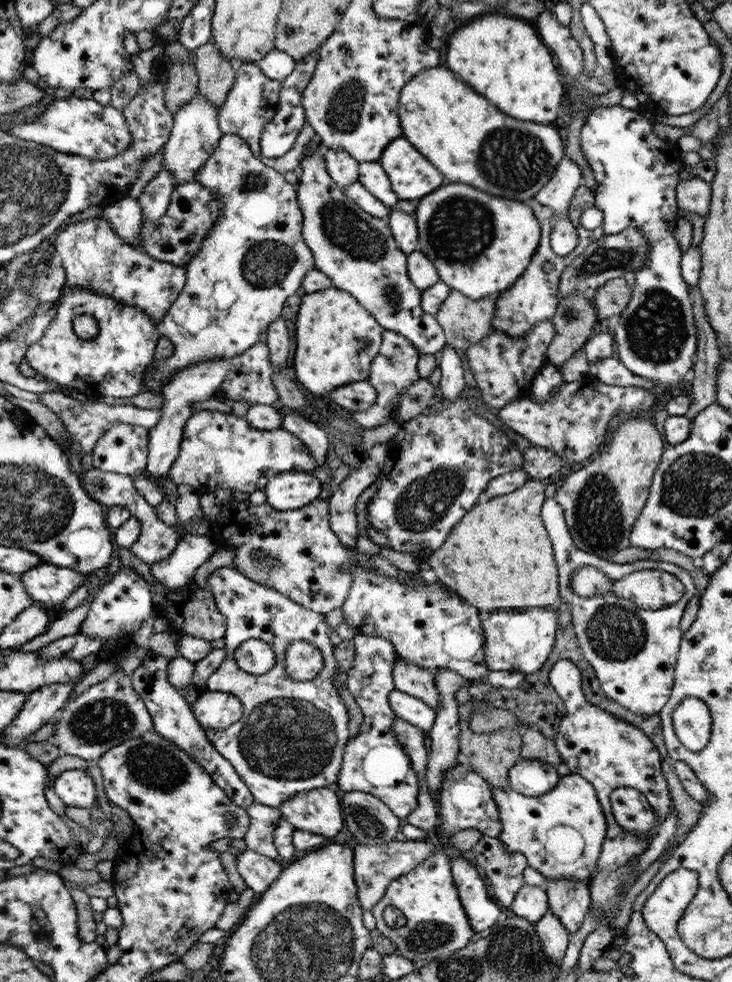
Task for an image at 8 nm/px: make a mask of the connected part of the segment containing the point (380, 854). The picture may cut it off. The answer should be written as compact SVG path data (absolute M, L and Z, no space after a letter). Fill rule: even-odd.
M399 839L386 844L374 844L374 846L358 845L353 850L356 852L357 894L362 908L372 911L372 908L382 900L388 885L426 861L436 851L436 847L432 842Z

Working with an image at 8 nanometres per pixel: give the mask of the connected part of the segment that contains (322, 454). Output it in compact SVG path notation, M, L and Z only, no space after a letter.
M288 411L288 414L283 414L281 429L293 432L302 443L309 447L318 467L326 464L325 460L330 448L329 436L314 422L310 422L303 413Z

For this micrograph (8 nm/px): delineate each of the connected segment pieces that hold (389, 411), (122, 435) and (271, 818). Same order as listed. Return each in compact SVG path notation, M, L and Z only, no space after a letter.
M383 329L381 347L367 380L377 392L376 403L372 403L366 411L343 411L360 431L375 429L395 420L400 395L420 379L417 366L419 355L416 347L406 337Z
M141 427L108 430L92 449L91 455L95 468L102 472L114 472L137 480L141 479L140 474L145 470L148 462L148 440L148 430Z
M255 801L252 806L249 806L248 813L251 825L243 838L246 846L253 852L276 862L283 862L280 852L277 851L274 836L276 828L282 820L279 807L266 806L264 803Z

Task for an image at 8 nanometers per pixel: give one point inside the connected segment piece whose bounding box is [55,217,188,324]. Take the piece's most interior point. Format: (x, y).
(93, 254)

